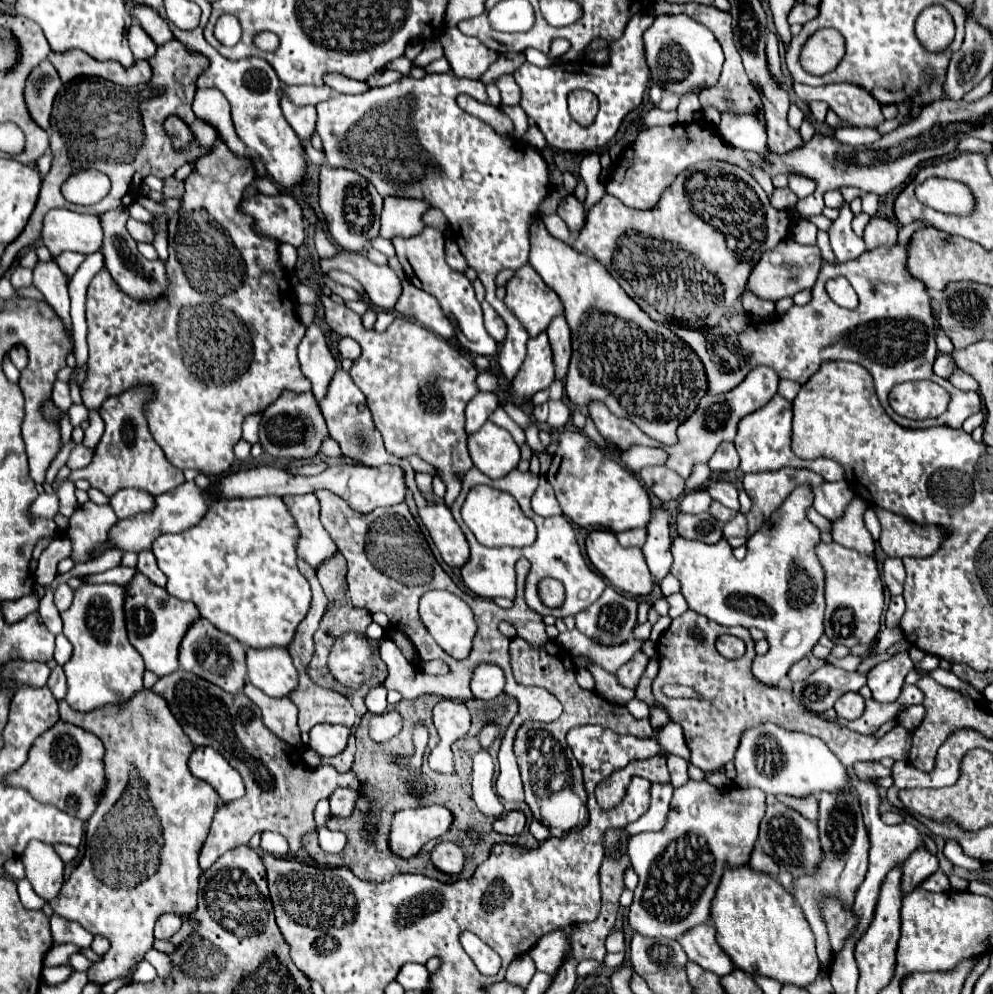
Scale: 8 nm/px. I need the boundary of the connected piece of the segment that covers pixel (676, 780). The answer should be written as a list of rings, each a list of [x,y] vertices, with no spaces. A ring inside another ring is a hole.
[[[667,756],[667,764],[669,764],[669,774],[671,774],[671,784],[673,788],[683,786],[689,776],[687,776],[687,762],[679,756]]]

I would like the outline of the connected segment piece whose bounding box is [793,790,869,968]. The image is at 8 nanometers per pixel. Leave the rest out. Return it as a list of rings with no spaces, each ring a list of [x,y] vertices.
[[[841,790],[841,792],[821,792],[819,798],[819,836],[821,836],[821,846],[825,852],[825,860],[819,866],[819,870],[811,876],[803,876],[803,878],[795,878],[795,900],[797,904],[803,908],[803,914],[811,926],[811,930],[815,932],[817,938],[817,956],[821,960],[821,968],[827,966],[829,958],[833,956],[831,944],[827,942],[827,928],[823,926],[823,918],[819,914],[819,904],[817,904],[817,896],[827,890],[827,892],[835,892],[837,898],[851,908],[853,906],[853,896],[855,890],[861,886],[865,874],[867,874],[867,866],[869,866],[869,834],[867,828],[863,824],[863,814],[861,814],[861,806],[859,806],[859,798],[851,792],[851,790]]]

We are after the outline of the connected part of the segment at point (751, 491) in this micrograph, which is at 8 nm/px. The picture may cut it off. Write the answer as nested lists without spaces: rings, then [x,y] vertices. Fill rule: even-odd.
[[[795,468],[745,474],[743,486],[749,498],[753,500],[753,510],[747,514],[749,536],[755,534],[757,528],[781,506],[781,502],[803,482],[819,486],[823,483],[823,478],[811,470],[795,470]]]

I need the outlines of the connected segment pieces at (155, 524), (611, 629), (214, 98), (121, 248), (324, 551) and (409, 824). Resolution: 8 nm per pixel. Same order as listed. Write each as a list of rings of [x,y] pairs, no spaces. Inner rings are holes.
[[[185,482],[179,488],[157,496],[157,506],[153,508],[151,514],[139,514],[127,520],[119,520],[111,530],[109,530],[109,538],[105,546],[99,546],[95,550],[91,550],[91,560],[105,554],[111,548],[119,548],[121,552],[143,552],[143,550],[151,550],[151,544],[159,534],[163,532],[183,532],[193,528],[195,524],[199,524],[199,520],[203,518],[203,514],[207,512],[207,502],[201,494],[201,490],[195,486],[195,482]]]
[[[607,586],[589,608],[577,614],[577,630],[599,644],[623,644],[637,622],[637,600]]]
[[[197,88],[193,100],[193,112],[197,118],[205,120],[219,132],[221,140],[237,158],[247,158],[247,146],[239,140],[231,122],[229,102],[223,94],[219,94],[217,88]]]
[[[119,208],[119,210],[109,210],[99,214],[101,226],[103,226],[103,258],[105,258],[105,268],[109,270],[109,274],[113,276],[113,280],[119,284],[119,288],[123,292],[127,292],[131,298],[135,300],[151,300],[151,298],[159,298],[165,288],[167,288],[167,278],[165,278],[165,264],[159,260],[147,260],[139,254],[137,250],[137,242],[131,238],[131,234],[127,232],[127,220],[129,220],[129,210],[127,208]]]
[[[303,494],[303,496],[287,496],[283,498],[287,504],[291,516],[295,518],[301,538],[297,546],[299,558],[307,560],[313,568],[319,568],[323,562],[333,558],[337,554],[337,544],[327,534],[319,520],[319,500],[315,494]]]
[[[431,805],[405,809],[394,815],[389,834],[389,848],[399,858],[413,858],[423,844],[443,836],[453,822],[451,812],[445,806]]]

